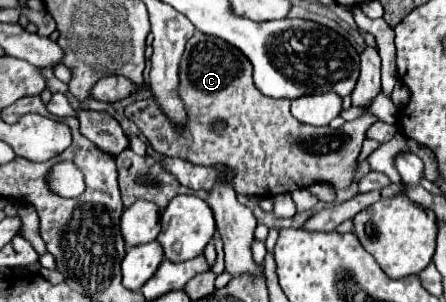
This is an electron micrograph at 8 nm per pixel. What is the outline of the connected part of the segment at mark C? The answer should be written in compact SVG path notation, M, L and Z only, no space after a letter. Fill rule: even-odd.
M200 31L188 39L180 61L178 97L184 101L186 127L174 127L170 123L148 85L136 85L124 75L102 77L90 89L92 99L106 103L124 101L136 95L142 101L138 129L146 135L154 151L168 157L180 157L194 165L224 163L234 169L232 185L236 193L256 197L276 195L278 185L290 183L296 187L330 183L336 189L348 189L358 171L358 155L366 131L376 121L372 115L362 115L356 121L344 123L340 129L300 123L292 117L288 99L266 97L258 91L252 81L252 63L240 49ZM214 119L224 119L228 123L224 135L216 135L210 129L210 121Z

